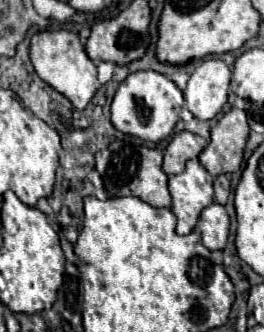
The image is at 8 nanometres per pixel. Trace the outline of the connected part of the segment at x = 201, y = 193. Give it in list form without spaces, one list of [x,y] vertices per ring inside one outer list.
[[[189,161],[185,171],[169,177],[169,191],[173,197],[171,211],[177,217],[177,235],[193,231],[201,211],[213,203],[213,177],[197,161]]]

